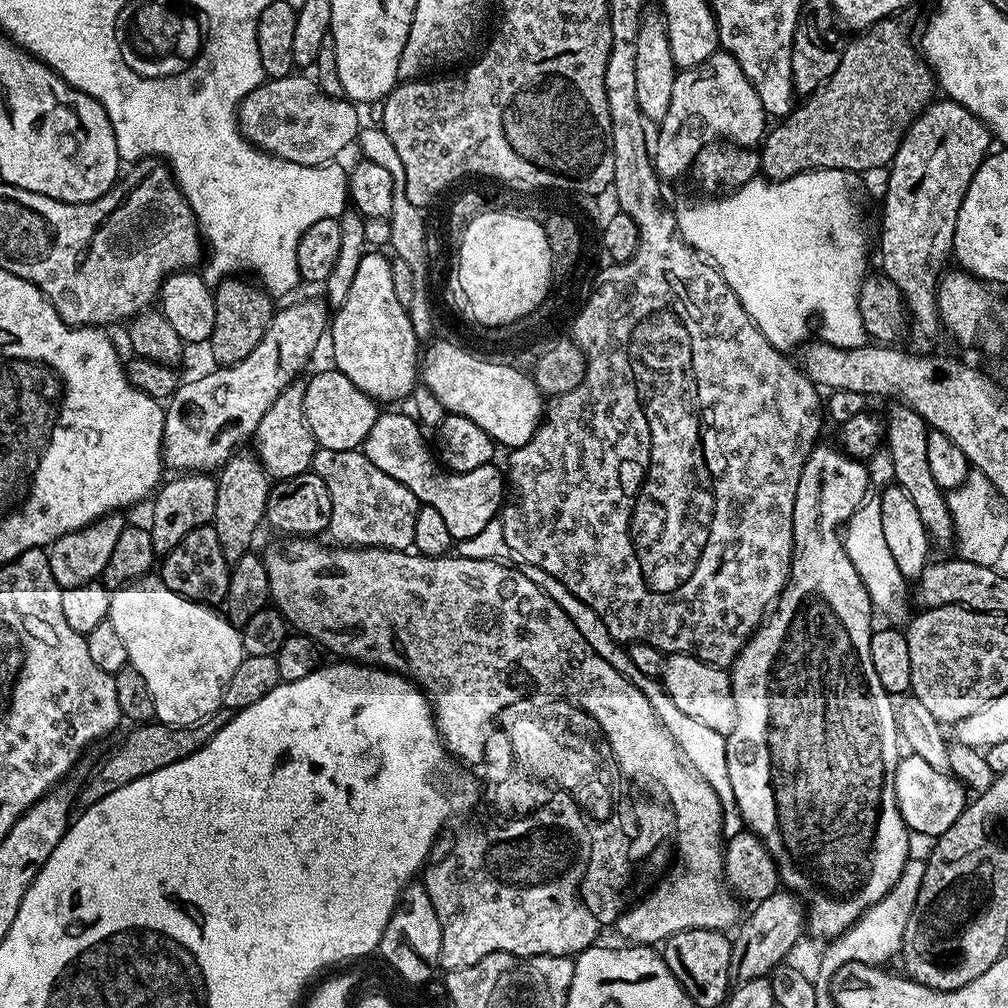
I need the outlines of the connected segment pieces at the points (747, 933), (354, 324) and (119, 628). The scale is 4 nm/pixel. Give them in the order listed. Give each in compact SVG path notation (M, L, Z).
M778 890L770 894L770 898L755 901L753 908L756 909L749 916L747 913L743 917L739 925L740 933L732 940L730 974L736 984L750 982L750 978L768 976L773 968L791 957L788 955L791 954L792 947L799 942L800 935L805 935L806 932L801 905L797 897L787 890Z
M380 252L366 253L365 256L357 262L356 269L352 272L352 281L348 284L348 293L345 294L344 301L340 304L340 309L338 309L337 312L335 309L334 315L330 320L330 340L332 336L332 360L336 363L333 364L335 371L346 374L346 378L350 378L350 382L354 382L354 386L358 386L358 390L362 390L368 397L370 397L370 399L377 402L383 402L383 400L407 401L418 384L418 348L416 352L418 338L412 329L412 323L408 317L407 307L402 302L398 302L398 297L394 295L394 282L390 279L391 265L392 260L389 259L389 257L384 257Z
M147 576L110 595L108 621L126 645L129 665L146 678L146 690L154 702L155 719L175 728L189 728L221 711L226 682L234 678L234 670L245 658L240 629L235 628L223 611L175 594L158 576Z

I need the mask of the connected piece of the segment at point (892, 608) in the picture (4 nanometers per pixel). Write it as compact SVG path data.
M865 502L857 508L843 529L842 543L850 562L854 562L854 570L858 570L858 578L862 578L866 586L873 607L879 613L881 611L886 617L892 619L889 621L893 623L905 621L909 615L904 598L906 581L898 570L898 565L894 563L889 548L886 547L886 537L882 531L882 510L879 503Z

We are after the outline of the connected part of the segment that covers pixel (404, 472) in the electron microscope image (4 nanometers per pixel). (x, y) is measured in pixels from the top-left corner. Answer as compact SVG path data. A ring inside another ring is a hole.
M407 411L405 412L388 412L385 416L384 413L377 415L374 426L370 426L370 434L366 434L362 445L364 456L370 458L370 462L374 462L378 470L382 470L382 474L390 474L394 482L402 482L402 486L406 486L406 490L410 490L410 494L414 494L421 505L434 506L434 510L442 514L442 519L445 520L453 541L459 542L466 538L474 538L474 534L480 533L491 520L499 517L500 509L503 508L506 499L505 473L501 469L499 472L495 463L478 466L478 470L469 472L449 472L434 455L429 441L428 444L424 441L423 434L425 433L421 425Z

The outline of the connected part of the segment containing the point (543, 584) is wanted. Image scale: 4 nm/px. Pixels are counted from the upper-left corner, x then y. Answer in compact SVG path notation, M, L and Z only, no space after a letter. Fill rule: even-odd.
M524 564L522 571L526 574L526 578L530 578L530 582L534 582L534 586L541 588L551 600L558 602L558 606L562 606L562 610L568 615L570 622L574 622L574 626L578 626L578 634L582 634L582 638L586 638L586 642L590 642L590 646L594 650L594 654L598 654L598 658L606 658L606 662L610 662L610 666L614 666L614 670L618 670L618 674L631 678L632 684L638 686L638 690L642 690L646 702L650 702L650 706L654 706L654 714L658 714L662 726L666 726L666 730L670 730L674 742L680 748L681 756L706 783L710 784L710 790L714 790L714 794L718 794L724 813L735 813L736 799L734 790L730 786L730 770L726 767L725 736L718 734L718 730L710 730L710 726L704 725L703 722L689 718L674 703L674 698L670 698L670 694L664 692L663 683L659 679L637 674L634 662L628 656L628 648L617 644L616 639L610 634L610 630L606 630L602 618L598 618L598 614L594 614L594 610L590 610L590 606L586 606L586 602L582 602L582 598L570 594L570 590L566 590L566 586L562 586L562 582L558 582L558 578L546 574L546 570L538 570L538 566L533 564Z

